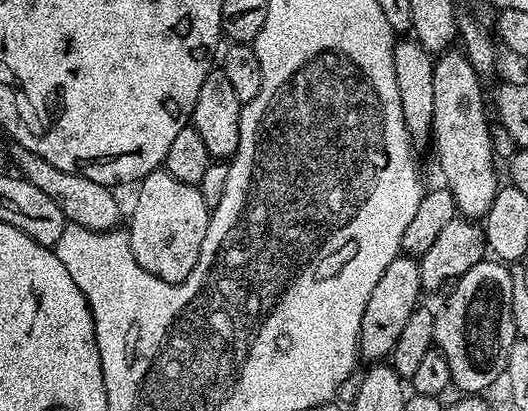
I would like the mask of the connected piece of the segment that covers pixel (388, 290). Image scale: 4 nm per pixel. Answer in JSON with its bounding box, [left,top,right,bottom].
[359,255,421,363]

